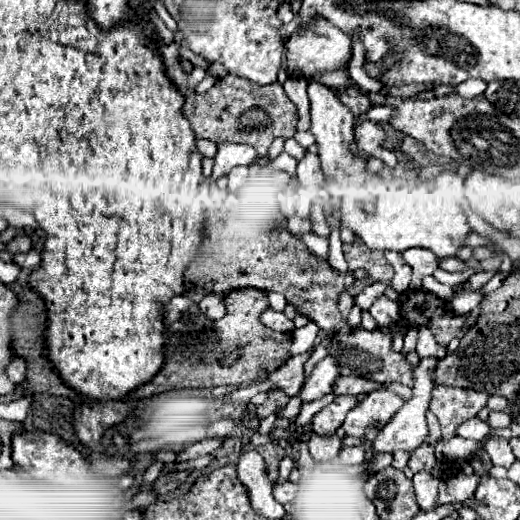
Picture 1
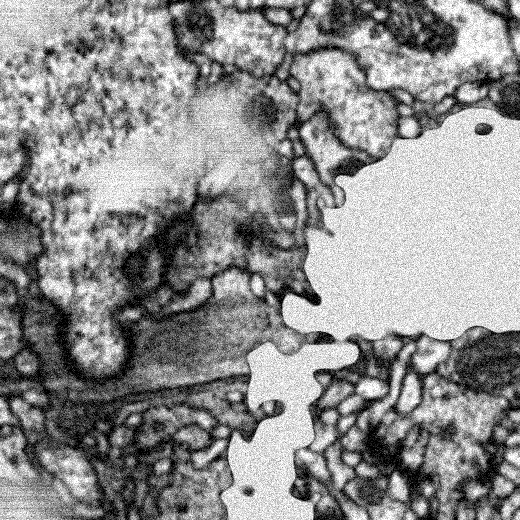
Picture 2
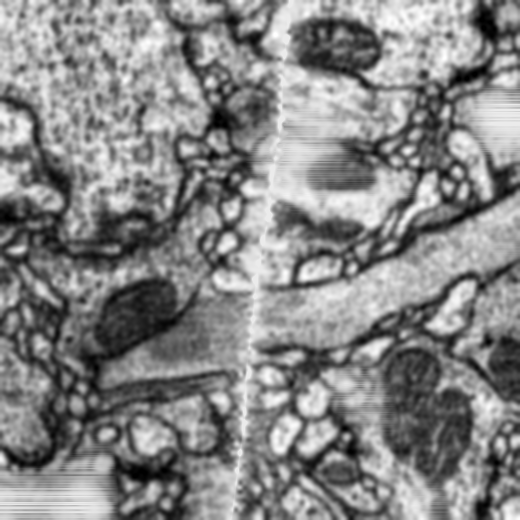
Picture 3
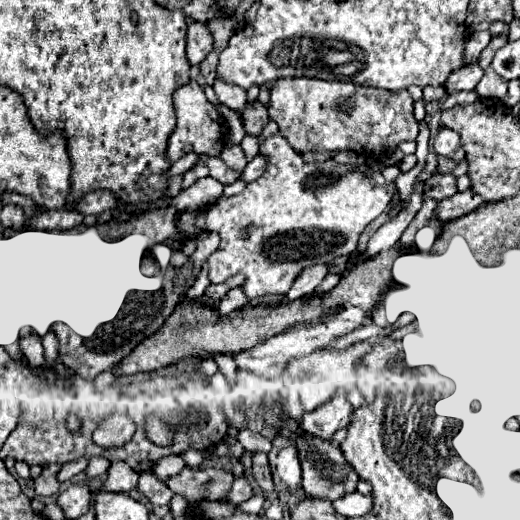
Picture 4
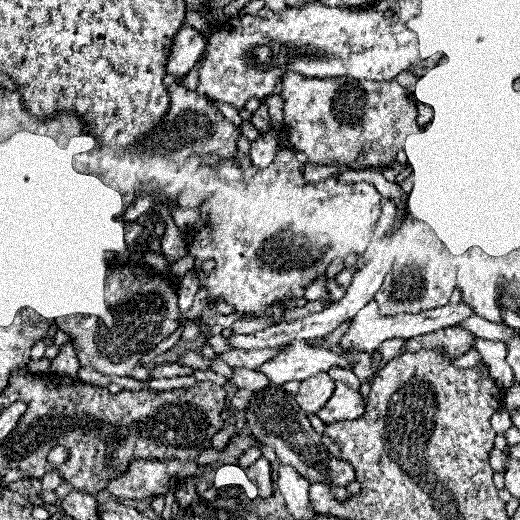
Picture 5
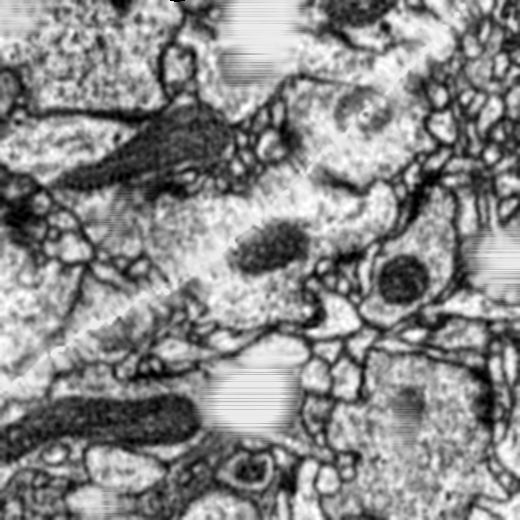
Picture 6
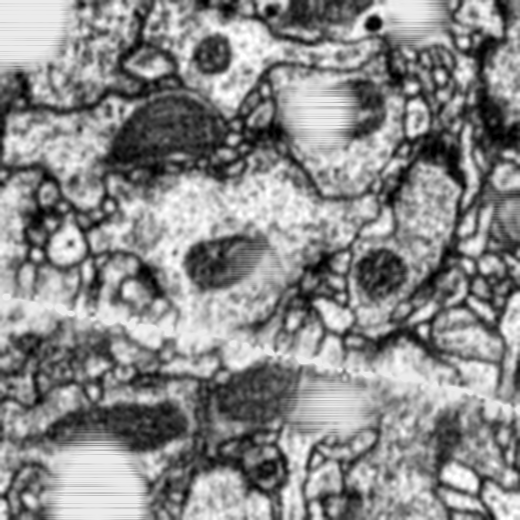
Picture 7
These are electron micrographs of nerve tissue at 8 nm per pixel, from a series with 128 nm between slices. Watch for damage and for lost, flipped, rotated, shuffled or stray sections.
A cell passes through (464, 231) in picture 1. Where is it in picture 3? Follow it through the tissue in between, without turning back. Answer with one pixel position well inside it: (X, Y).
(340, 196)

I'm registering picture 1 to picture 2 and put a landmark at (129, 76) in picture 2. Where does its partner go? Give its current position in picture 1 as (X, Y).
(123, 76)

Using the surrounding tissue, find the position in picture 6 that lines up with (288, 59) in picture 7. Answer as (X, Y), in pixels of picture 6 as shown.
(299, 71)

